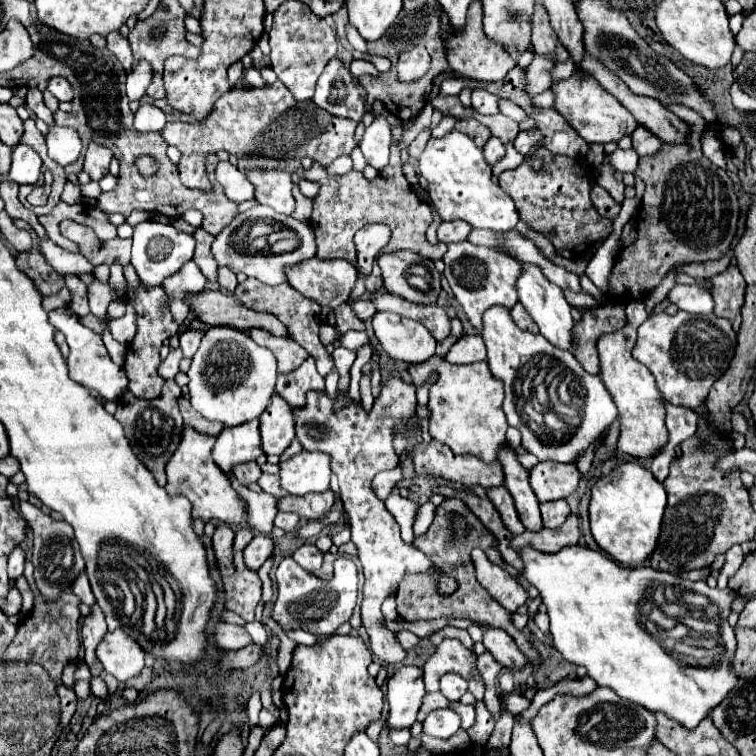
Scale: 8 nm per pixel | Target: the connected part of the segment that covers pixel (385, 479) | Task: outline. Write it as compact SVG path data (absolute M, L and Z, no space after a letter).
M401 468L379 472L373 478L373 492L375 492L375 496L379 496L379 500L385 502L387 496L391 494L391 490L399 484L399 480L401 480Z

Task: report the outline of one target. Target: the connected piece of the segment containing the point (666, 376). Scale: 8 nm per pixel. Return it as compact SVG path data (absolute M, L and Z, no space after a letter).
M681 310L675 316L669 316L665 312L653 314L639 326L637 332L639 332L639 338L633 348L633 356L651 370L651 374L657 380L657 388L663 392L665 400L675 406L685 406L685 408L703 406L713 382L721 378L725 370L729 368L729 362L737 346L737 334L733 332L731 322L725 318L717 318L715 314L691 316L689 312L681 312Z

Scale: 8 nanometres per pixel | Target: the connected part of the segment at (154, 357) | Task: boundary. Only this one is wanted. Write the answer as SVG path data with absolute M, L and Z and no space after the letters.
M139 286L137 290L137 300L135 300L135 310L137 310L137 334L129 346L133 356L125 358L125 372L129 378L129 386L127 390L133 392L139 398L151 400L155 396L159 396L161 388L163 388L163 378L157 374L157 368L161 364L159 358L159 348L165 342L165 338L177 334L179 324L173 320L173 314L169 308L163 308L163 288L155 286L155 288L143 288Z

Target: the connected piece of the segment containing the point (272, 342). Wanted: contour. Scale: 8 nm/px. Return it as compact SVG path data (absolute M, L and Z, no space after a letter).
M253 328L253 330L249 330L249 334L251 334L251 338L253 338L257 344L269 348L269 350L275 354L279 372L291 372L291 370L295 370L295 368L309 356L309 354L307 354L295 340L291 340L289 336L275 336L275 334L271 334L271 332L263 330L263 328Z

